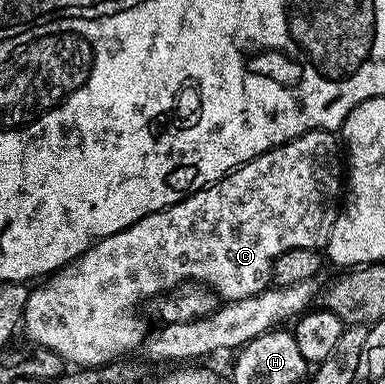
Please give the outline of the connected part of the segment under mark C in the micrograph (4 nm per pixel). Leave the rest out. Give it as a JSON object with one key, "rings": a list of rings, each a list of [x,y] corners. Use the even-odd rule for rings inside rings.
{"rings":[[[310,130],[307,134],[302,134],[298,138],[284,143],[282,146],[277,146],[260,156],[256,156],[250,162],[239,166],[238,169],[231,170],[219,182],[213,182],[212,185],[204,187],[203,190],[198,190],[195,194],[190,194],[182,202],[177,202],[175,206],[170,206],[166,210],[144,216],[136,224],[132,224],[112,236],[101,238],[99,242],[95,242],[81,256],[75,258],[70,265],[63,266],[61,270],[55,270],[45,281],[38,284],[43,284],[43,286],[33,287],[30,290],[26,311],[22,313],[21,329],[23,331],[26,329],[26,334],[31,338],[31,343],[34,346],[43,346],[52,352],[56,352],[67,363],[74,362],[70,364],[73,364],[75,367],[89,368],[92,366],[105,366],[109,362],[129,355],[126,354],[129,350],[137,351],[141,347],[144,339],[147,337],[148,329],[146,330],[141,316],[138,315],[138,305],[141,302],[148,301],[149,298],[151,300],[157,299],[159,296],[165,295],[167,292],[175,290],[177,286],[187,282],[202,283],[203,286],[207,286],[210,291],[213,291],[222,302],[244,300],[250,296],[256,296],[262,290],[267,289],[271,285],[270,273],[272,272],[272,264],[284,252],[288,252],[292,248],[312,248],[313,250],[318,250],[325,247],[328,236],[332,232],[332,224],[338,218],[340,199],[343,197],[343,194],[344,154],[340,149],[339,139],[328,130]]]}

